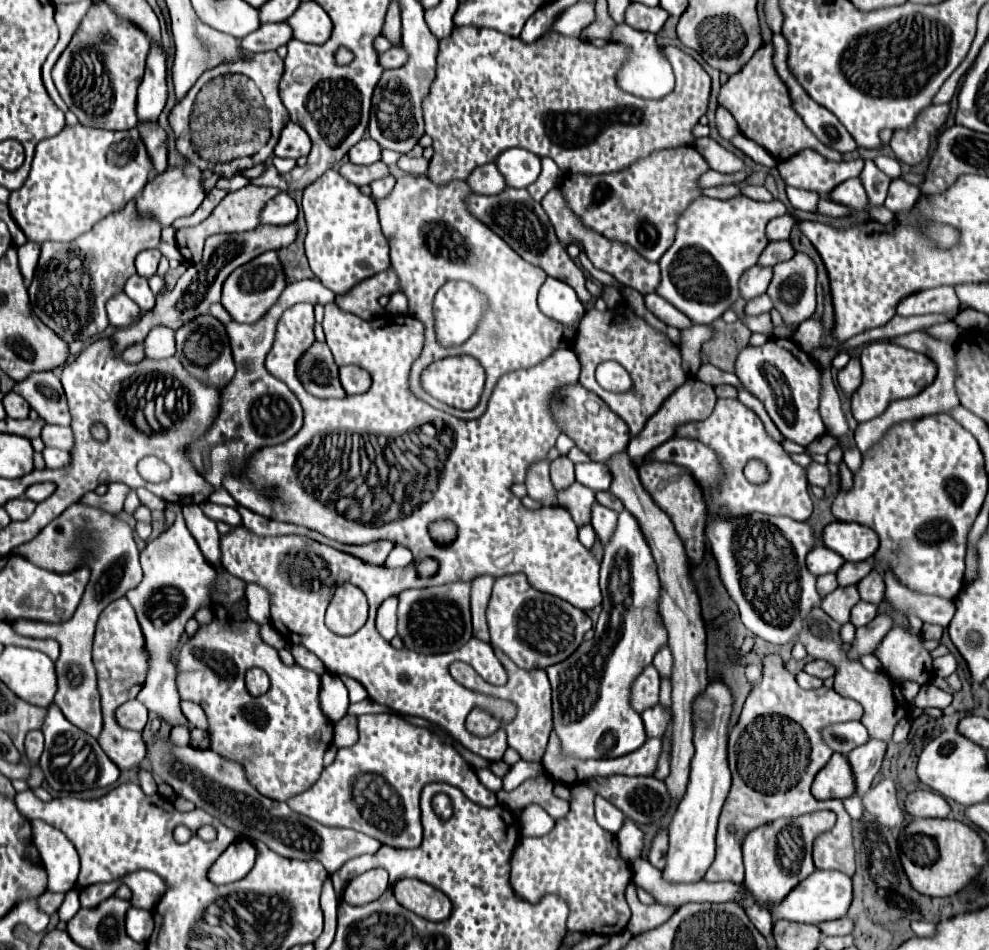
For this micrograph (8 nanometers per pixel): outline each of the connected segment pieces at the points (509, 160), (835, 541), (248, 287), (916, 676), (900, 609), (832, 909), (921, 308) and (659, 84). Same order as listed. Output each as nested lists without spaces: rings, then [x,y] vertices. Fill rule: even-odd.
[[[507,149],[495,159],[495,165],[503,175],[507,187],[521,189],[529,187],[539,177],[541,159],[523,149]]]
[[[833,521],[821,531],[821,543],[845,561],[865,561],[873,557],[879,537],[865,525]]]
[[[267,251],[259,257],[255,257],[253,261],[241,265],[239,269],[235,269],[225,279],[223,291],[221,291],[221,305],[231,315],[233,321],[237,321],[237,323],[255,323],[279,299],[285,285],[287,283],[285,283],[285,275],[281,271],[281,263],[277,259],[277,253]]]
[[[891,629],[873,655],[879,659],[881,669],[895,681],[914,681],[922,686],[933,675],[933,659],[911,629]]]
[[[887,571],[883,575],[885,579],[885,603],[899,615],[917,615],[923,623],[935,623],[941,627],[947,627],[953,619],[955,605],[953,601],[939,599],[933,595],[915,595],[913,591],[907,591],[899,581],[895,581],[895,575]]]
[[[815,869],[813,875],[803,879],[781,903],[771,905],[771,915],[775,919],[787,919],[797,923],[817,925],[821,921],[841,919],[847,915],[847,907],[851,905],[851,887],[845,885],[845,877],[841,871],[823,871]]]
[[[947,285],[935,287],[935,289],[925,289],[925,291],[919,291],[919,293],[905,297],[897,305],[897,313],[901,317],[943,313],[949,315],[950,320],[954,321],[957,316],[959,299],[953,301],[953,297],[955,297],[955,291],[953,291],[953,287],[947,287]]]
[[[615,25],[613,29],[613,37],[611,41],[621,43],[629,49],[627,59],[623,61],[619,73],[617,73],[617,85],[623,87],[625,91],[629,91],[635,97],[641,99],[659,99],[663,97],[663,93],[669,93],[675,85],[675,77],[673,77],[673,69],[671,63],[667,61],[667,57],[663,55],[661,47],[657,45],[657,39],[653,33],[645,33],[645,31],[631,31],[631,27],[625,25]]]

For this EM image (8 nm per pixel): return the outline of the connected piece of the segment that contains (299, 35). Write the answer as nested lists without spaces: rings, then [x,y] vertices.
[[[315,1],[301,3],[287,23],[293,29],[293,39],[303,43],[325,43],[331,35],[331,19]]]

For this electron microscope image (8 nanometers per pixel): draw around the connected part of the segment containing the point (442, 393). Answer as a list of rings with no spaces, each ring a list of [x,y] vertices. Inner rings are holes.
[[[469,355],[445,357],[421,373],[421,387],[431,397],[457,409],[473,409],[479,403],[483,383],[483,367]]]

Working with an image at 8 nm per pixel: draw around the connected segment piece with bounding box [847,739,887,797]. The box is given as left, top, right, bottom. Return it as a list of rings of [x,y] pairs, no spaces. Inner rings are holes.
[[[869,739],[863,747],[857,747],[855,751],[847,753],[847,761],[851,765],[851,773],[857,783],[855,795],[861,797],[871,787],[871,781],[877,775],[881,761],[885,757],[885,749],[887,749],[887,743]]]

